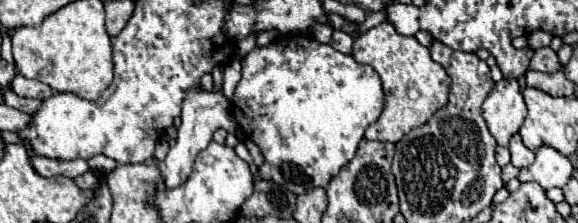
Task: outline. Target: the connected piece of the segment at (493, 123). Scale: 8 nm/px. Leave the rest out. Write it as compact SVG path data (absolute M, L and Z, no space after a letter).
M503 79L495 83L495 87L483 103L483 115L497 143L507 145L511 135L519 131L527 115L517 79Z

